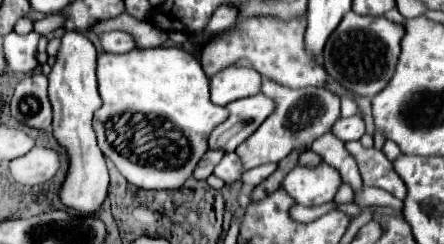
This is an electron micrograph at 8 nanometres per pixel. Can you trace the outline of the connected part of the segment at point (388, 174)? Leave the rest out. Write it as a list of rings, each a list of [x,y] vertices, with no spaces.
[[[348,141],[348,151],[354,155],[362,181],[368,187],[380,187],[392,193],[396,199],[406,199],[406,185],[394,171],[392,163],[386,159],[386,155],[374,147],[366,149],[360,145],[360,141]]]

